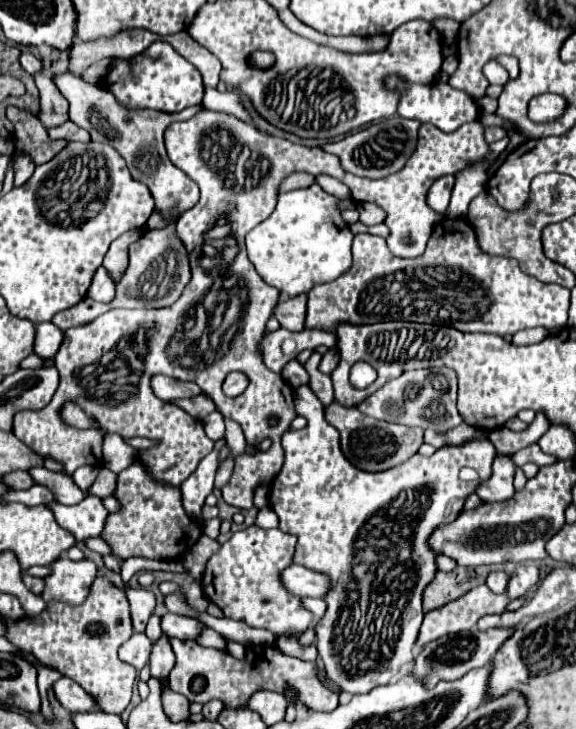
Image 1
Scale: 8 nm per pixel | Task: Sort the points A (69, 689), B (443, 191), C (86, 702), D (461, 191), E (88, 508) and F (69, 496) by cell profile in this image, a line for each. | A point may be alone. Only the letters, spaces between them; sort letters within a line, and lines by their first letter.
A C
B
D
E
F

